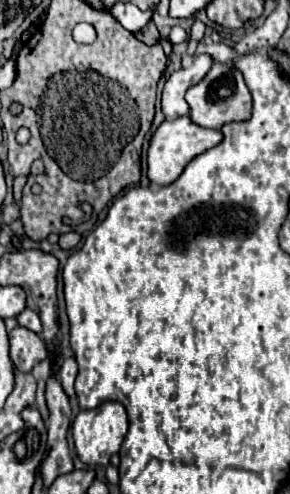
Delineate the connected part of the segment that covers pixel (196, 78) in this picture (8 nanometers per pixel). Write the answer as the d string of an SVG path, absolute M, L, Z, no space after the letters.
M200 54L194 56L192 66L172 72L172 76L166 80L162 90L162 112L166 118L180 118L188 114L188 104L184 100L184 94L190 86L198 84L208 74L210 66L212 66L212 58Z

